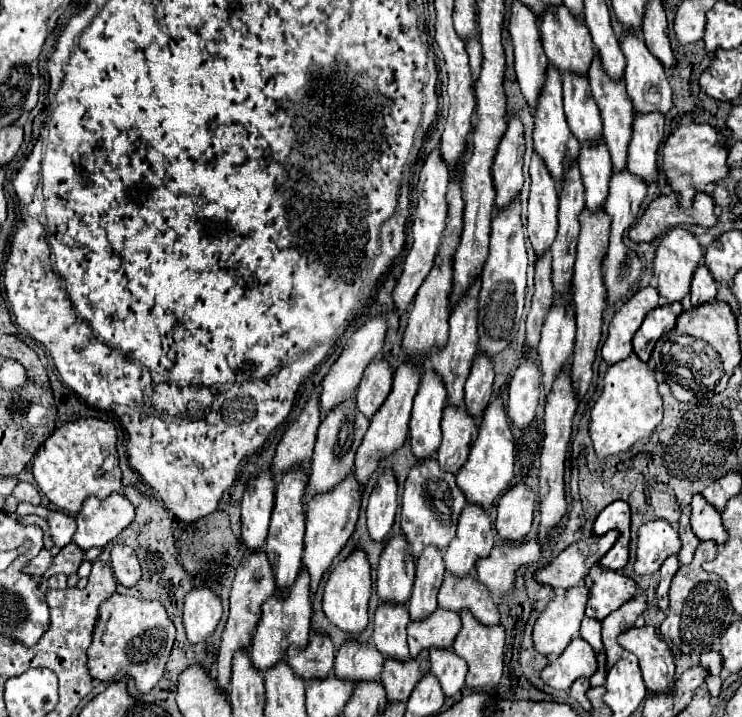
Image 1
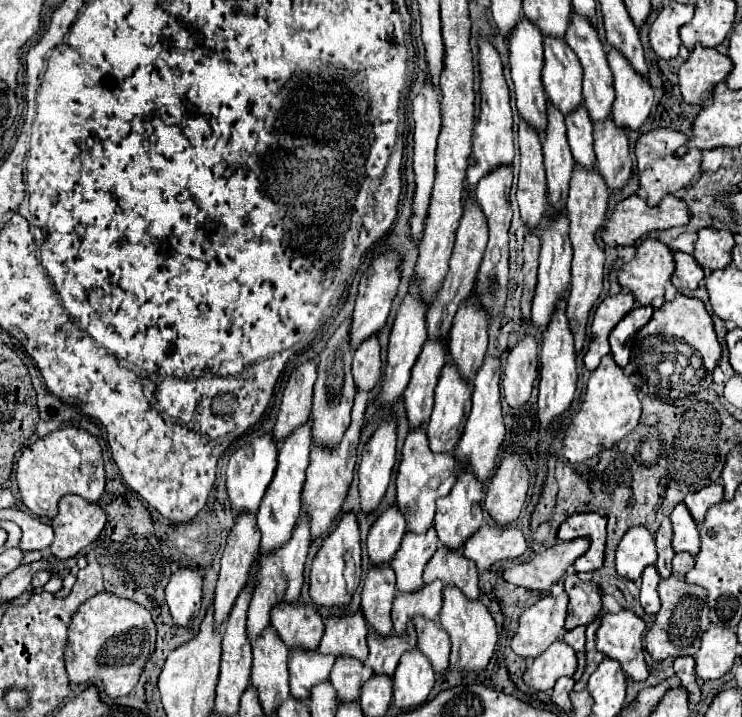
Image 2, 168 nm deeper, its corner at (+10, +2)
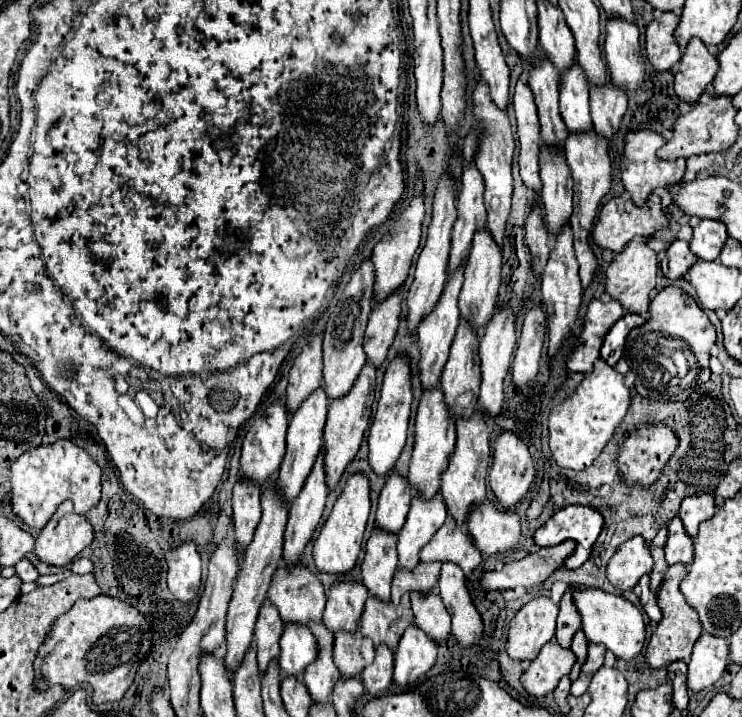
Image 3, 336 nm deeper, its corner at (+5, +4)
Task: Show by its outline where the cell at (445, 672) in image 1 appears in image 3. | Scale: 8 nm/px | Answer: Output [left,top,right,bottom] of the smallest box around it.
[412,591,450,641]

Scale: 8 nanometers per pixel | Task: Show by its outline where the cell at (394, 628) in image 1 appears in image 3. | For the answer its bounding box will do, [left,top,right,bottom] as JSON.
[362,527,398,601]

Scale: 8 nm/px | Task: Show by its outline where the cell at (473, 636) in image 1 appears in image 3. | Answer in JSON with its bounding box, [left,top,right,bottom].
[440,563,482,645]

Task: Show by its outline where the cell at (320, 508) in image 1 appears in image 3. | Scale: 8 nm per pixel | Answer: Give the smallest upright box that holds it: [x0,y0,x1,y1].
[324,363,376,489]

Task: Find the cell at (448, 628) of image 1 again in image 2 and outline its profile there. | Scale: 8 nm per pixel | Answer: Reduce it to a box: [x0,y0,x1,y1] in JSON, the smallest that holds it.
[391,581,443,635]

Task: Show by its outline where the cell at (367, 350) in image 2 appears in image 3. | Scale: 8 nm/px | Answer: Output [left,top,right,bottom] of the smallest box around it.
[364,289,402,367]

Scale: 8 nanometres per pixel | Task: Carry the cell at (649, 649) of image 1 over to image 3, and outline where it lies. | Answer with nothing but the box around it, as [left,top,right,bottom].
[574,587,646,661]

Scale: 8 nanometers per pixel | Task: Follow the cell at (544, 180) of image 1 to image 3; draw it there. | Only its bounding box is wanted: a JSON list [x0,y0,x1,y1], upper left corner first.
[512,81,542,193]

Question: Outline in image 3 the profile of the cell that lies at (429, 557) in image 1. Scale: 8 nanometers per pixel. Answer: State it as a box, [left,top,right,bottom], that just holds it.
[398,493,446,569]

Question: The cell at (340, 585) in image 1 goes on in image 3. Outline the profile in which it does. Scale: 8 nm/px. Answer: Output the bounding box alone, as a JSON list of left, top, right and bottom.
[314,473,370,573]

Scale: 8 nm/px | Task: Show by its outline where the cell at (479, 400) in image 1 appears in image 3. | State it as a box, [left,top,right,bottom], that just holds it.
[460,229,502,333]

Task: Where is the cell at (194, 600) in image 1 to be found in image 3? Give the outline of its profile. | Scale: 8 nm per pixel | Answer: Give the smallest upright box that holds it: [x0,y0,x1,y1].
[168,541,200,603]

